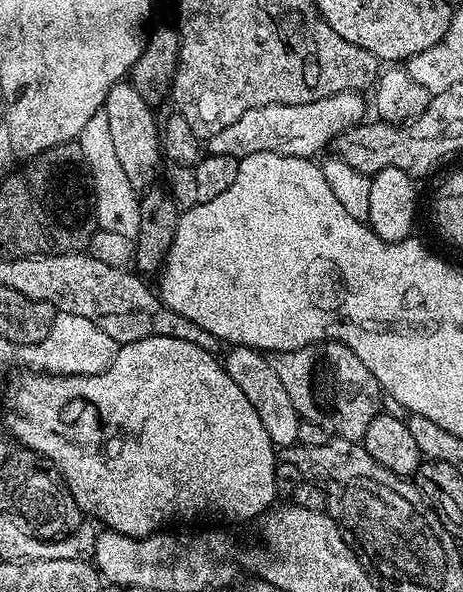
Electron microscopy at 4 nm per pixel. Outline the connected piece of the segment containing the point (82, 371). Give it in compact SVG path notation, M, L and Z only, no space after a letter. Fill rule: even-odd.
M56 313L49 336L45 336L45 340L41 340L37 346L26 347L22 354L24 360L31 365L28 367L39 372L93 376L105 372L109 364L113 364L119 347L120 344L112 336L106 335L97 324L84 316Z

